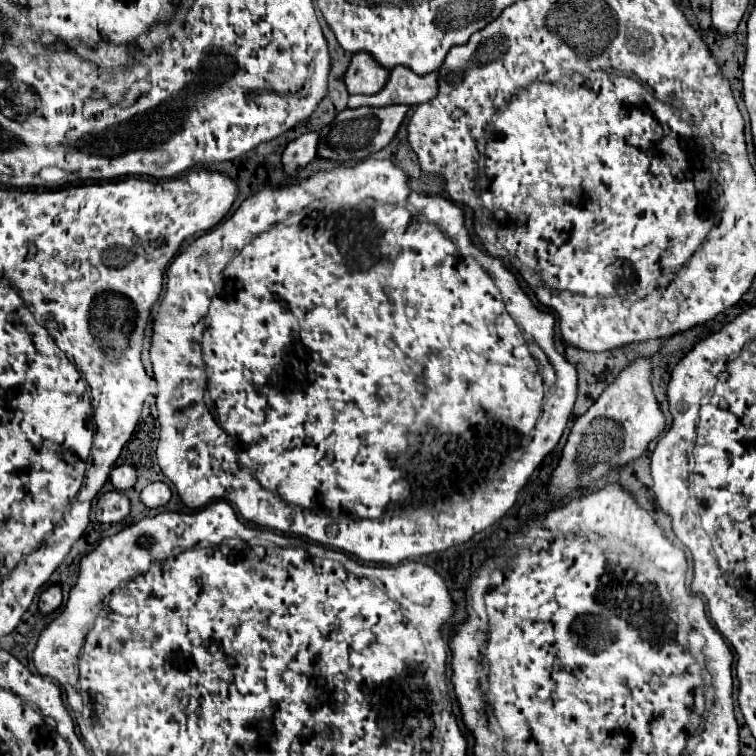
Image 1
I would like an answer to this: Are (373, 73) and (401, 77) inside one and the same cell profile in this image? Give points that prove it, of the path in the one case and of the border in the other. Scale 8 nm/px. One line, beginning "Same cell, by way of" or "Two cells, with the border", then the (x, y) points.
Two cells, with the border (351, 95), (372, 95), (376, 94), (376, 92), (380, 92), (380, 90), (384, 88), (386, 82), (388, 81), (388, 78), (390, 77), (391, 69)

